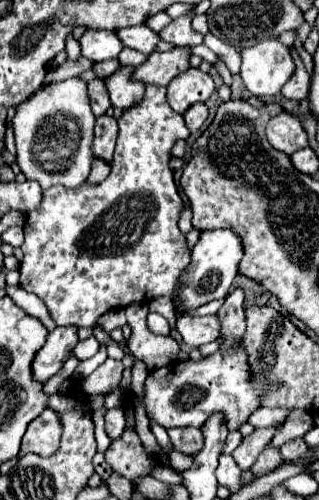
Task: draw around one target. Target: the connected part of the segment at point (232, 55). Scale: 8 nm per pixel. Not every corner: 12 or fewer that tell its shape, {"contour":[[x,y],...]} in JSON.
{"contour":[[211,32],[203,44],[223,58],[231,74],[239,72],[241,54],[235,46],[227,46]]}

